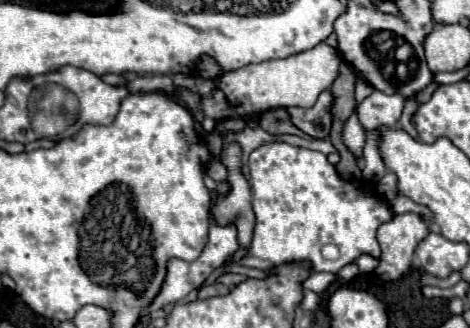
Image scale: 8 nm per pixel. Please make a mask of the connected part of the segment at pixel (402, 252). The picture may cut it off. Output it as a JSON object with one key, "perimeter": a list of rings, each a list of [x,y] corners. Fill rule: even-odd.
{"perimeter":[[[416,213],[394,215],[392,221],[384,223],[378,231],[378,243],[382,249],[382,263],[376,273],[382,279],[400,279],[410,267],[414,249],[430,233],[428,223]]]}

